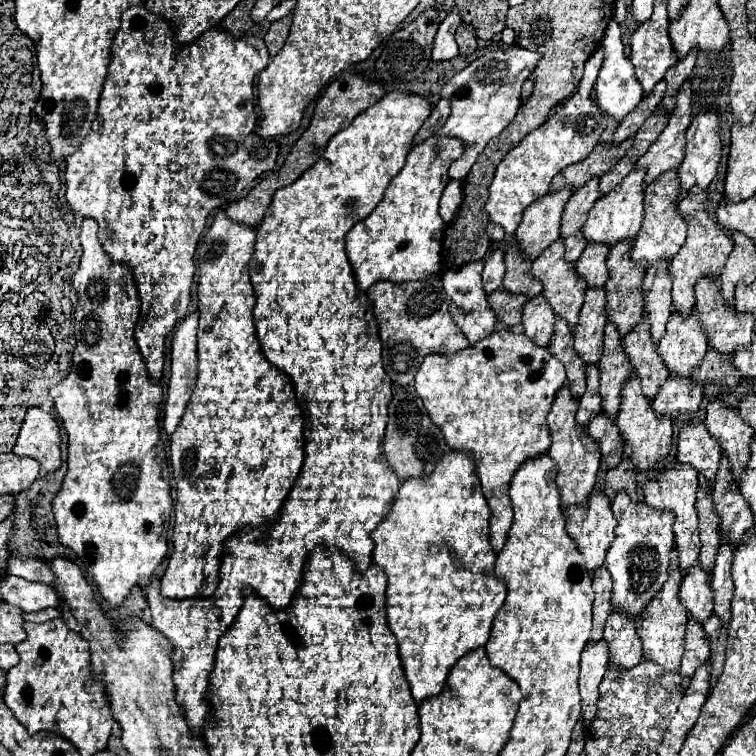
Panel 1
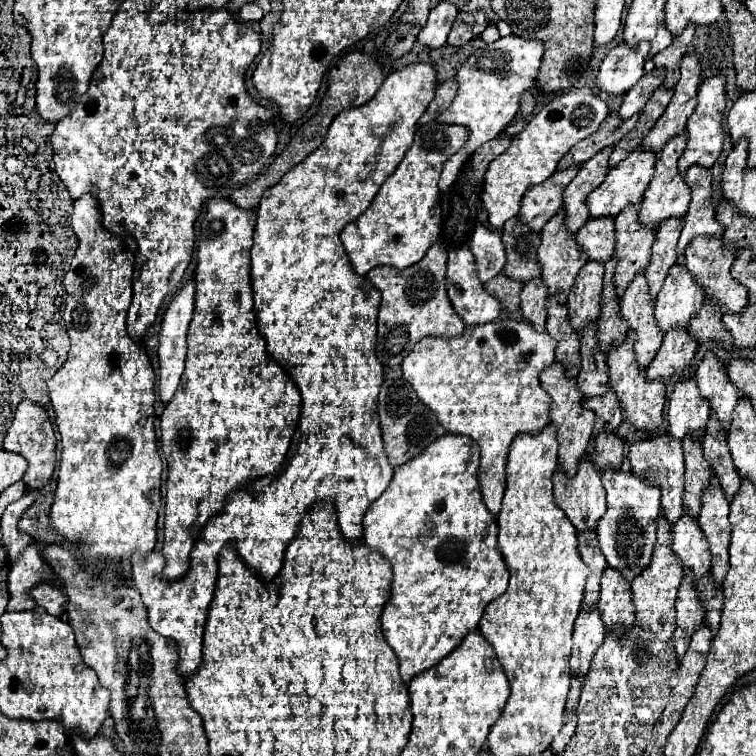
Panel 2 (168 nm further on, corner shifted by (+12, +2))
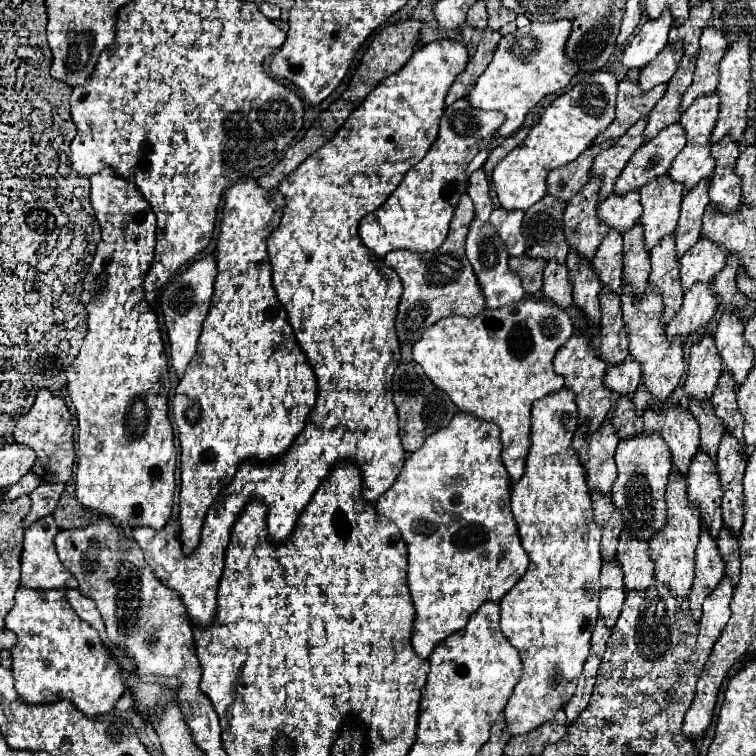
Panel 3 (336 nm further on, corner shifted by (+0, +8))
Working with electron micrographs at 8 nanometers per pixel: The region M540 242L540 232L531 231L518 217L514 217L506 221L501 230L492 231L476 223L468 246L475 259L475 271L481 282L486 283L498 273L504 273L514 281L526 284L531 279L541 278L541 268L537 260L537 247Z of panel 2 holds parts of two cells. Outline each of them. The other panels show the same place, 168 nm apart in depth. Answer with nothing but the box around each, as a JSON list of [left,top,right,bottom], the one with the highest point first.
[[501,217,541,284],[468,223,506,283]]

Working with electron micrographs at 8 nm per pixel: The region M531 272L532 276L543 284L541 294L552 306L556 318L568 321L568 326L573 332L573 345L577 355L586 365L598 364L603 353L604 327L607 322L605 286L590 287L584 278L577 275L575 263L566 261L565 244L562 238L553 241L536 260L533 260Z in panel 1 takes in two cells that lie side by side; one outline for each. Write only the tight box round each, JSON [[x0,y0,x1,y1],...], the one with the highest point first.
[[531,238,589,330],[573,286,607,364]]

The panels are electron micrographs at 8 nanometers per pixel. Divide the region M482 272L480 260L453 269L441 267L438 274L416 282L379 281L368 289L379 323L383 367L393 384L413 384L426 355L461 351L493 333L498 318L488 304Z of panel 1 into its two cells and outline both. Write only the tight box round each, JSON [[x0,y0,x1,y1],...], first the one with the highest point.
[[442,260,498,345],[367,267,470,387]]

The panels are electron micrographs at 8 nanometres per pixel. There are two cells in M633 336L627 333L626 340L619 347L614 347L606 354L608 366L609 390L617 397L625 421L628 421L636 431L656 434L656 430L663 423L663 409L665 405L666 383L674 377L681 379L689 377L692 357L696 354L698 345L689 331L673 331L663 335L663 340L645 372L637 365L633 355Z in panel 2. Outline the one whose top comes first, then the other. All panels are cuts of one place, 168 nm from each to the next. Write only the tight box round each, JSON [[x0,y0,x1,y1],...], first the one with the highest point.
[[645,331,698,382],[606,333,666,434]]

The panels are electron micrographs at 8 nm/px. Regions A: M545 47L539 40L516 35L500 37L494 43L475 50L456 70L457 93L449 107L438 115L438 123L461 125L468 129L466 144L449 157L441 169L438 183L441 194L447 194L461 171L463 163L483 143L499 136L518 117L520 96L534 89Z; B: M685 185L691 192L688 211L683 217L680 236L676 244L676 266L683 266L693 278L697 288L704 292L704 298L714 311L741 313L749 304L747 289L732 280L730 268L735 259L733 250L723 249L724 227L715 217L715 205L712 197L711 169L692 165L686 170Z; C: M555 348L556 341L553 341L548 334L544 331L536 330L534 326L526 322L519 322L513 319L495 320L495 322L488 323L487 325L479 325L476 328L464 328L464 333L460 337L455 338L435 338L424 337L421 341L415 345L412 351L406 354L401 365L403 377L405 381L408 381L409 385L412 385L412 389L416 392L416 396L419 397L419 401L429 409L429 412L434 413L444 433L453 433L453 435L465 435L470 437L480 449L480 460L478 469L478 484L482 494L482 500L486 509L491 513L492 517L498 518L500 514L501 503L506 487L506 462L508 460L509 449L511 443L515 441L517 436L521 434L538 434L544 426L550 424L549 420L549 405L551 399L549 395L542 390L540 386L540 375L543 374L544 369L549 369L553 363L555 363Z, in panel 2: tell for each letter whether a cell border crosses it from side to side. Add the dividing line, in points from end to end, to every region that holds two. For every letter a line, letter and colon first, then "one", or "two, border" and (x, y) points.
A: one
B: two, border (722, 238), (696, 236), (685, 249), (683, 265)
C: one

